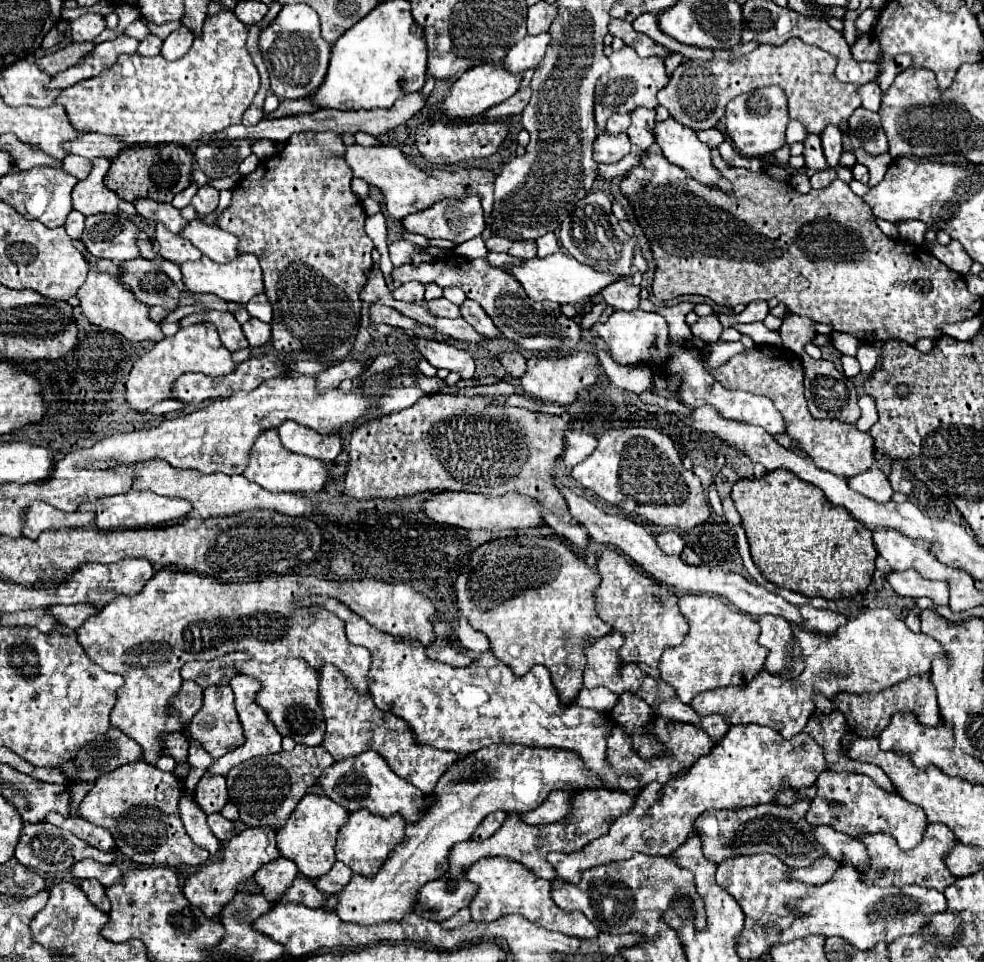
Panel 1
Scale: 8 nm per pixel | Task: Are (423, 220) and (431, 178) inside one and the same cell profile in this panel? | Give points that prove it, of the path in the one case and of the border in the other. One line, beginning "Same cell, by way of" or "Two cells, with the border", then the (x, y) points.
Two cells, with the border (402, 222), (405, 216), (411, 215), (413, 212), (425, 211), (438, 201), (446, 199), (464, 200), (465, 196), (478, 194), (482, 204), (486, 227)

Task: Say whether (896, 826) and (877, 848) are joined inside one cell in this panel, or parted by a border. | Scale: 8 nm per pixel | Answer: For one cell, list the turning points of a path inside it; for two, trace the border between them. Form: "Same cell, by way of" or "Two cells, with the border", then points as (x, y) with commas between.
Two cells, with the border (858, 838), (860, 835), (865, 834), (890, 834), (893, 838), (896, 838), (897, 846), (901, 850), (912, 850), (924, 838), (926, 827), (929, 824)

